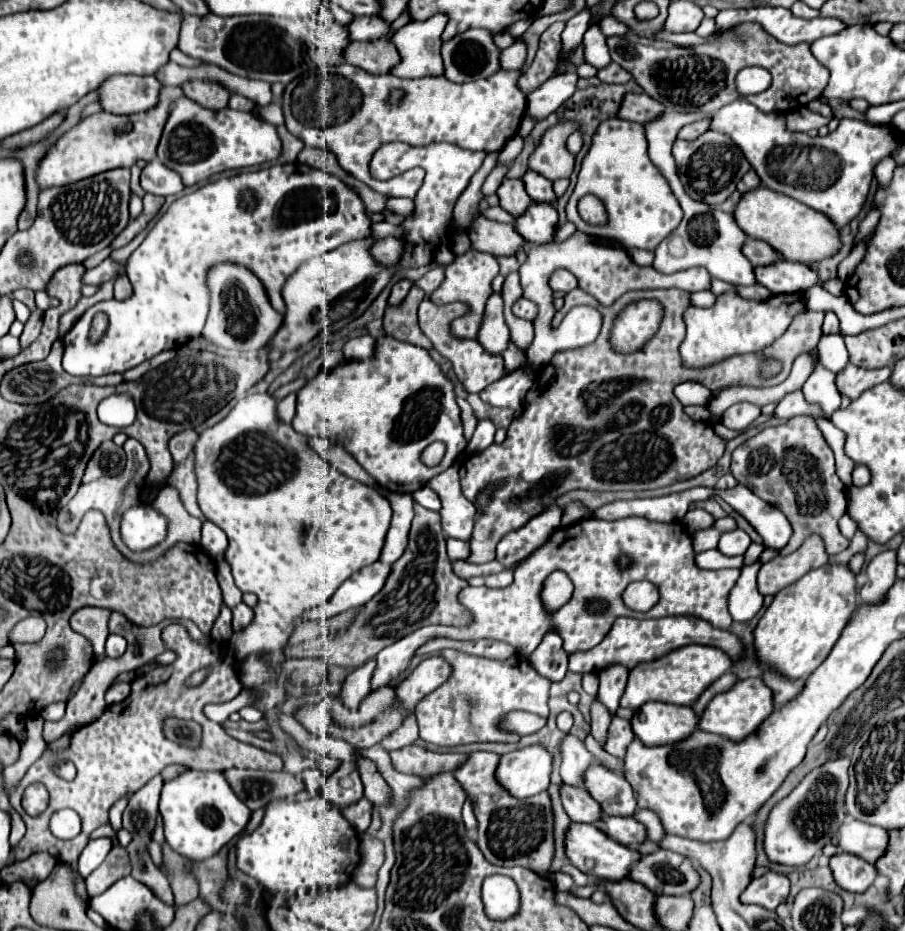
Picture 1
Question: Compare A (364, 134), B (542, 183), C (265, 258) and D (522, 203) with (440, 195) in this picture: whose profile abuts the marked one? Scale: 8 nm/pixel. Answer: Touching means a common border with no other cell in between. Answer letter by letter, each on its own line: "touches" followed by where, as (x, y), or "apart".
A: touches (453, 144)
B: apart
C: touches (403, 252)
D: apart

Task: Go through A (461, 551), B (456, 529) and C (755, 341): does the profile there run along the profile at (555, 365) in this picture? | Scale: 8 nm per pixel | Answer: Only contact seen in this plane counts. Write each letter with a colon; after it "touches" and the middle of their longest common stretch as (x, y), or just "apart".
A: touches (468, 550)
B: touches (460, 486)
C: touches (731, 355)

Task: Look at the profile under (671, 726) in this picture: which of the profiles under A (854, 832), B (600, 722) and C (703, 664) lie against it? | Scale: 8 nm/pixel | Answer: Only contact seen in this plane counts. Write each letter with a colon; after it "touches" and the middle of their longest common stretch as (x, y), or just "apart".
A: apart
B: apart
C: touches (662, 701)

